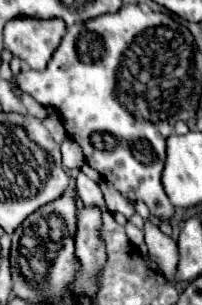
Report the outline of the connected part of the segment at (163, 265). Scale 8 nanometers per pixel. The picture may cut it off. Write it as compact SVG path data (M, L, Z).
M150 219L144 221L144 241L148 247L148 257L158 263L158 267L162 269L164 277L176 285L174 281L174 271L176 271L176 263L178 263L178 247L176 241L170 235L164 235L156 223L152 223Z

